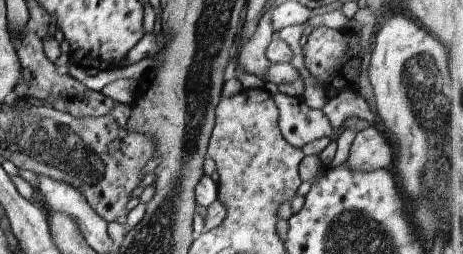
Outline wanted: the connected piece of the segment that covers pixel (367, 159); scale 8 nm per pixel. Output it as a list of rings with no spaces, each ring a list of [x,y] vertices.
[[[370,125],[354,138],[346,160],[351,171],[373,171],[392,168],[394,146],[378,126]]]

